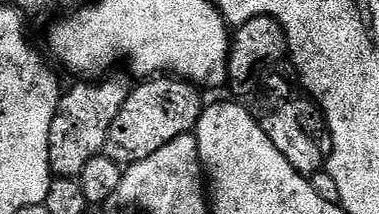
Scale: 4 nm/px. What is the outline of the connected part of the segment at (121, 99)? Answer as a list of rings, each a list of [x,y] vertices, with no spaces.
[[[115,75],[99,81],[77,82],[80,83],[77,87],[69,91],[67,88],[61,94],[56,116],[50,125],[50,165],[53,176],[78,177],[82,169],[86,169],[86,161],[103,152],[110,125],[114,125],[114,117],[122,113],[122,105],[126,105],[126,97],[130,97],[133,89],[131,82],[127,83],[122,76]]]

